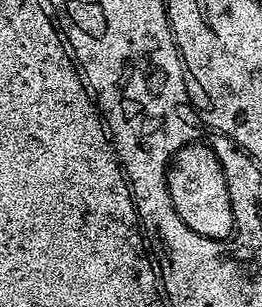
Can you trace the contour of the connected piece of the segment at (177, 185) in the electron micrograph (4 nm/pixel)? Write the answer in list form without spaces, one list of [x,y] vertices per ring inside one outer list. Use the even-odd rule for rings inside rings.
[[[195,142],[176,150],[166,167],[166,185],[172,206],[188,230],[196,230],[196,234],[213,240],[227,241],[233,237],[234,211],[230,201],[230,183],[226,181],[220,158],[209,144]]]

